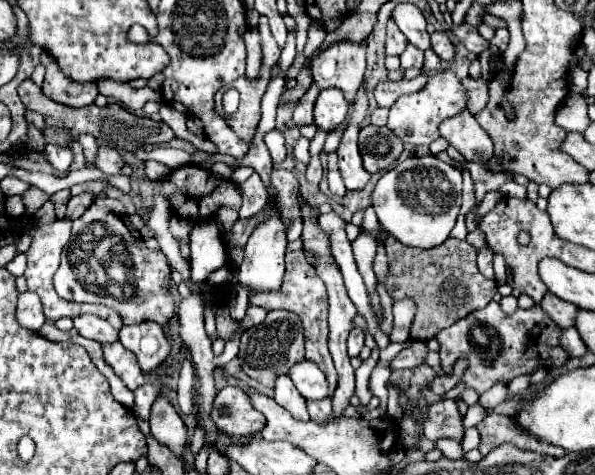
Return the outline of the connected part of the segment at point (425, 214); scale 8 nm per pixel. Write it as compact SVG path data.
M414 155L382 173L370 199L378 223L386 233L404 245L432 249L448 239L456 223L462 205L462 173L434 155Z

